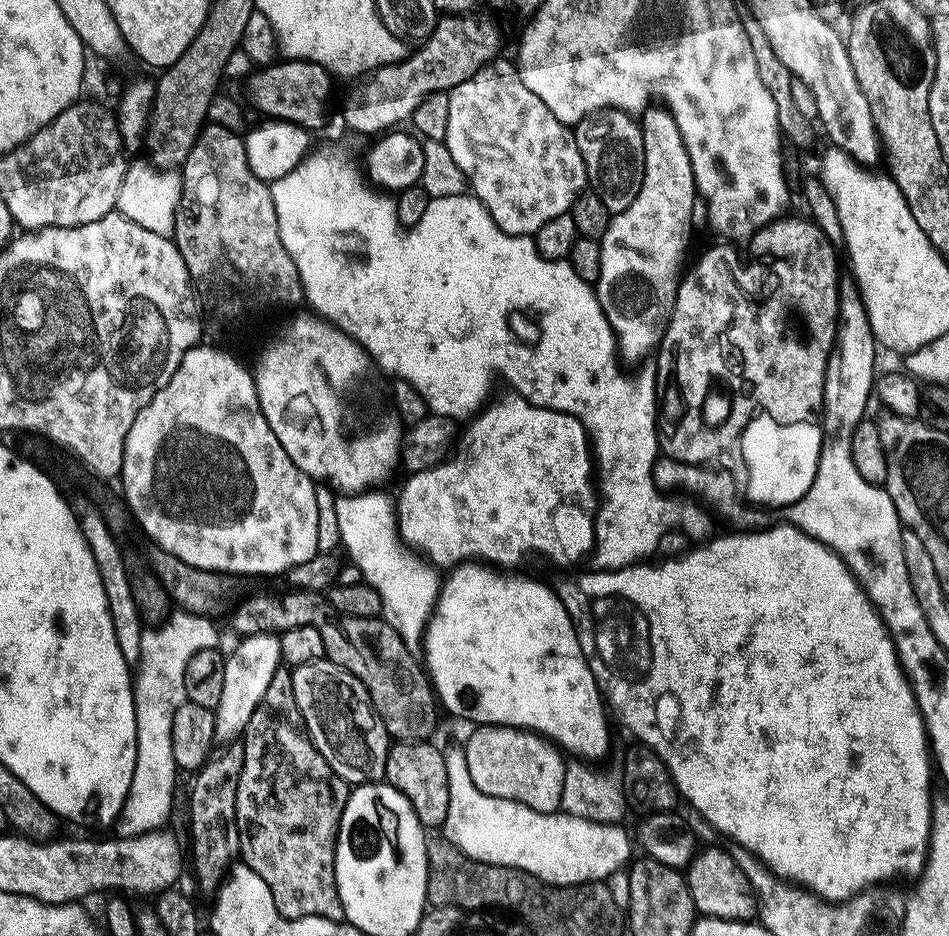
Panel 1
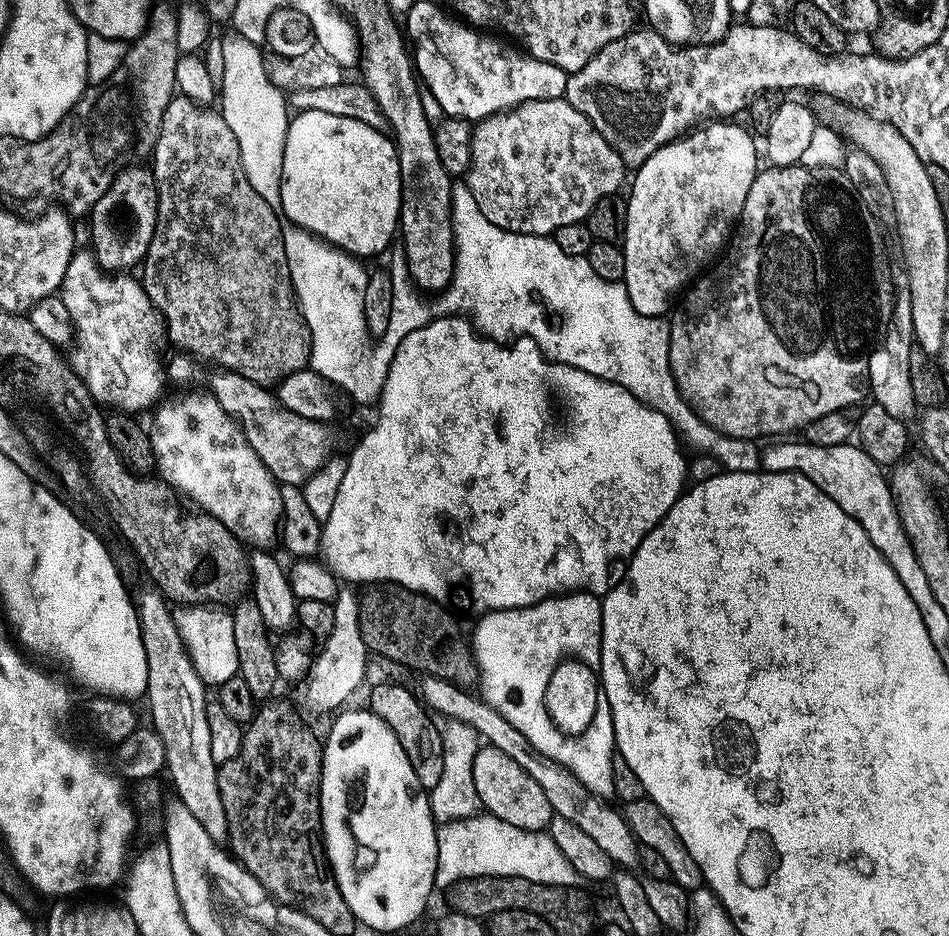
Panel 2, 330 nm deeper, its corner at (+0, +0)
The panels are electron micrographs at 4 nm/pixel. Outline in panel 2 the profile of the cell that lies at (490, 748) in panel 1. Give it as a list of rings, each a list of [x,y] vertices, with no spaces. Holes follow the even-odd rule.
[[[491,746],[481,747],[474,758],[474,786],[476,787],[476,799],[482,805],[485,813],[497,816],[502,822],[510,822],[510,826],[518,826],[522,830],[531,832],[543,832],[552,823],[553,811],[550,802],[546,800],[546,794],[542,786],[531,777],[523,765],[508,757],[498,748]]]

